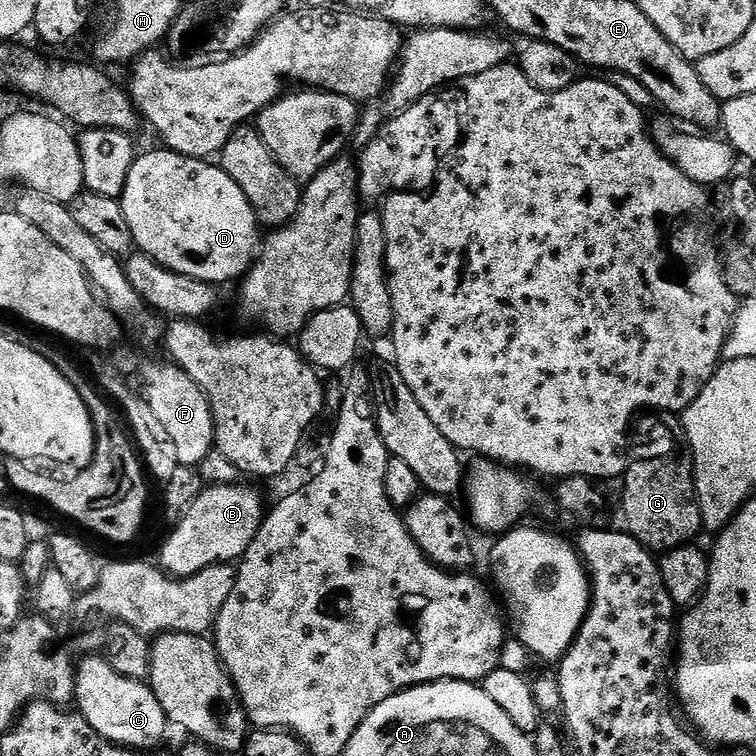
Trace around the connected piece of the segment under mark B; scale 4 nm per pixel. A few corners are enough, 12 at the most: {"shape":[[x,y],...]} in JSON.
{"shape":[[243,483],[205,487],[158,564],[193,576],[239,561],[266,504]]}

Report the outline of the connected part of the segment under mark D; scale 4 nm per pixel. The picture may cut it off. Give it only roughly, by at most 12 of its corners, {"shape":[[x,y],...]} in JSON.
{"shape":[[137,155],[119,201],[133,245],[223,286],[262,225],[224,169]]}

